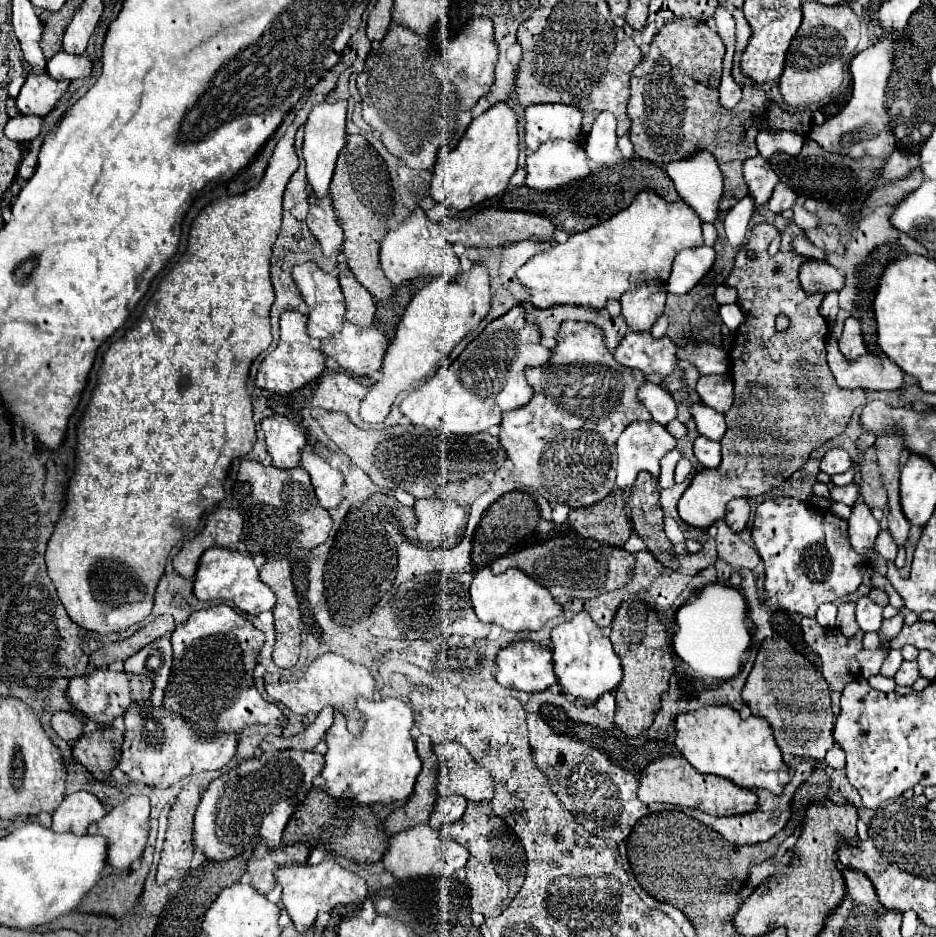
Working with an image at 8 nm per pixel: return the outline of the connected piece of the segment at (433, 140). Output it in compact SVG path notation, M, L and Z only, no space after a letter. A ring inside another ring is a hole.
M475 17L467 23L467 27L447 45L443 57L431 57L427 53L427 39L417 37L417 33L407 27L393 27L385 35L385 39L369 53L365 61L365 71L357 79L357 89L363 99L363 119L369 123L379 135L383 145L395 157L407 161L411 169L433 169L437 151L447 143L455 148L463 137L465 129L471 123L471 109L475 103L485 97L495 79L495 63L497 63L497 45L493 41L493 23L485 17Z

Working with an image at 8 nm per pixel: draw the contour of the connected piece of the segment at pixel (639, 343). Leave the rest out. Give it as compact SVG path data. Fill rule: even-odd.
M627 331L613 351L613 357L625 367L639 369L647 381L659 385L679 367L677 349L667 335L655 339L649 331Z

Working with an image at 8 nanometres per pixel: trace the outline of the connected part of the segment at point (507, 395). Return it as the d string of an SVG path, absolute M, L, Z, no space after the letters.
M523 305L513 307L503 317L491 321L481 335L477 335L475 341L471 341L465 351L447 367L441 367L433 377L423 381L419 387L415 387L403 401L401 401L401 413L411 419L413 425L423 425L427 429L443 431L443 433L479 433L487 431L501 423L501 413L511 411L517 407L523 407L531 397L533 389L529 387L525 379L525 365L541 365L549 361L551 349L545 349L541 345L541 333L535 325L527 325L523 319Z

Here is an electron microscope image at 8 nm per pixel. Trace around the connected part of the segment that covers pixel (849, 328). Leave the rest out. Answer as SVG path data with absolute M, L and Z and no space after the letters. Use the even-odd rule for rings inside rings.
M849 317L845 321L845 329L839 339L839 349L847 361L855 361L855 359L867 355L867 347L861 337L861 323L855 317Z

